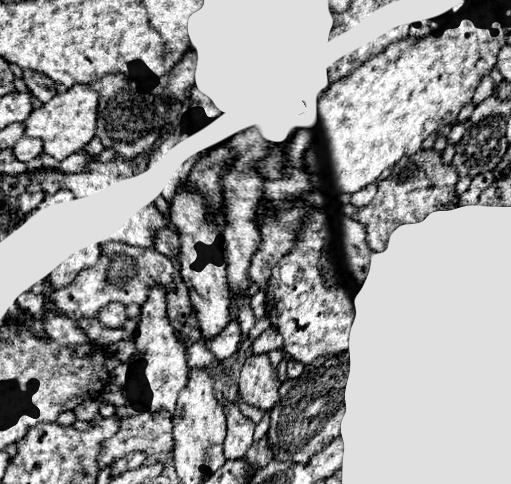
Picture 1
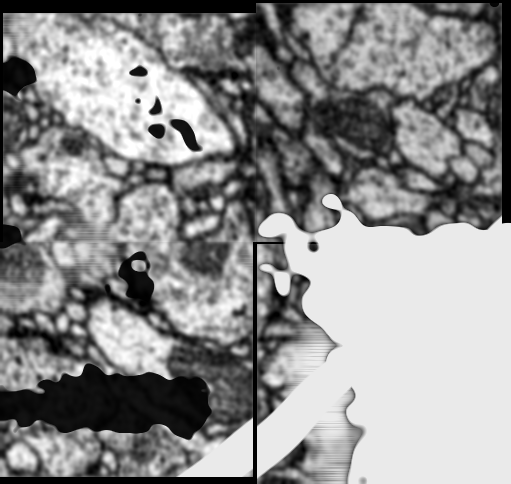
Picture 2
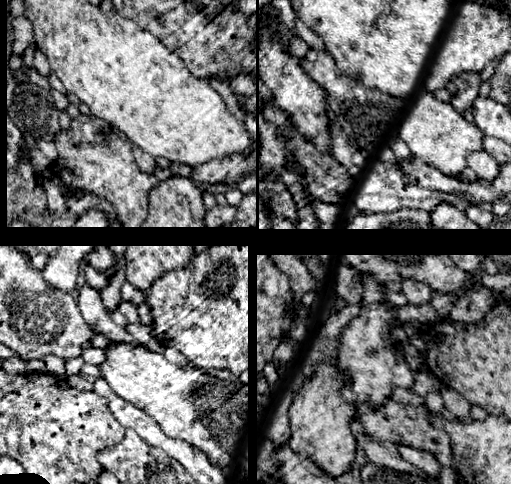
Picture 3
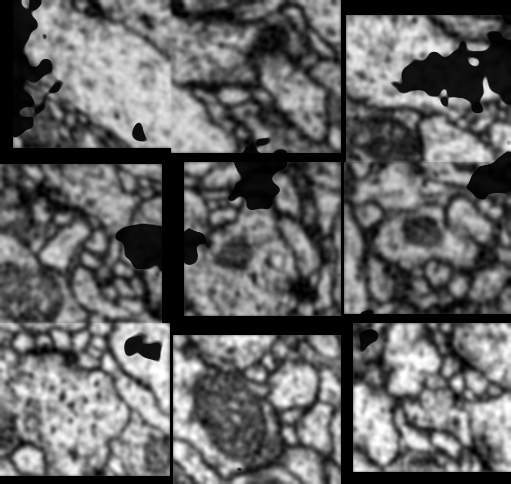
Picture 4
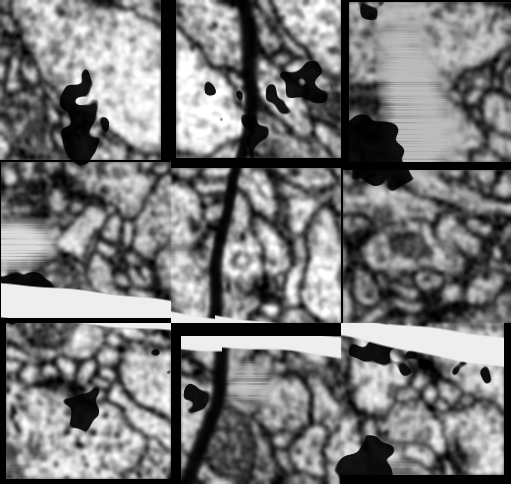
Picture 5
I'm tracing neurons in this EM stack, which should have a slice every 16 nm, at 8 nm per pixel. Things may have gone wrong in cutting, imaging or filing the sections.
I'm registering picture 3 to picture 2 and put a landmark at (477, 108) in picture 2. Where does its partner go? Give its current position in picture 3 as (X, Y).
(499, 100)

